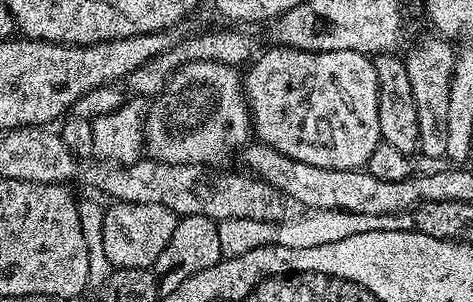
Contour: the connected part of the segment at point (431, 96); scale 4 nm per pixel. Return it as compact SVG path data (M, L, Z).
M430 34L411 53L406 53L405 59L409 70L409 82L413 85L413 98L417 102L417 122L419 123L419 147L420 153L424 152L429 159L435 160L446 157L446 114L449 111L450 80L453 78L456 50L450 48L448 41L438 34Z

